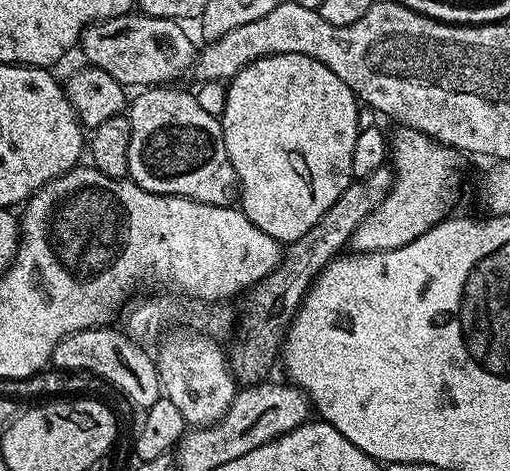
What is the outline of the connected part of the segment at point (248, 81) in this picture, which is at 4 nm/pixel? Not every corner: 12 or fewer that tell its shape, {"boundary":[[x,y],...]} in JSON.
{"boundary":[[277,54],[226,86],[240,209],[300,240],[354,178],[360,103]]}

